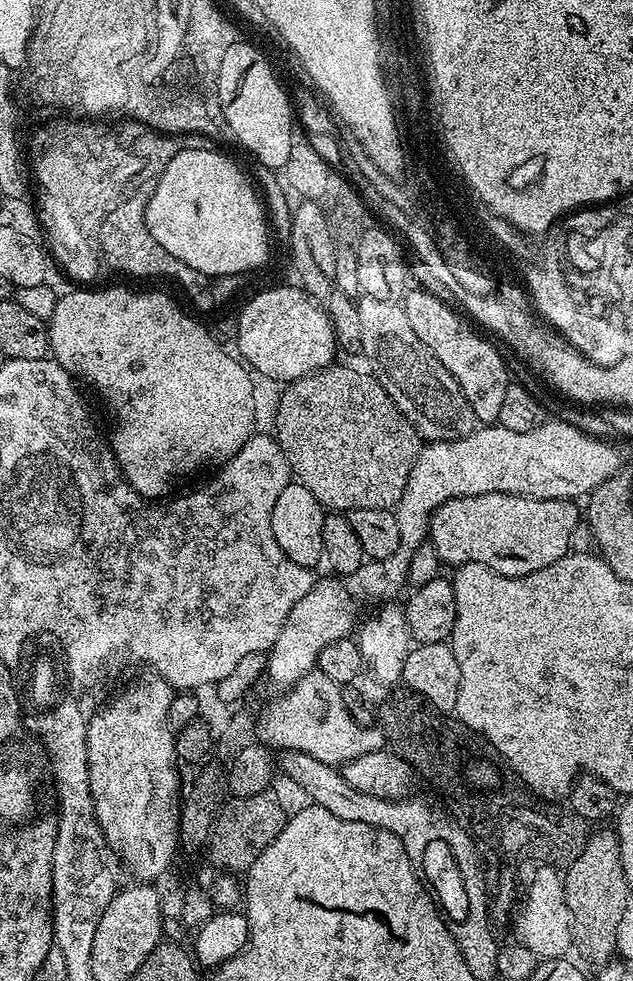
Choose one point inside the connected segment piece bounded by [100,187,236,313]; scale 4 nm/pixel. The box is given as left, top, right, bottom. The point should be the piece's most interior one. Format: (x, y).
(125, 241)

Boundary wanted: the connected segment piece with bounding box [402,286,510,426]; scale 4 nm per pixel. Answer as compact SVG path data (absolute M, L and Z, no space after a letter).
M427 287L415 288L405 292L402 301L410 330L414 330L414 334L418 334L418 342L422 342L422 346L426 346L430 354L434 354L434 358L454 374L454 382L458 382L462 394L466 394L466 402L470 402L470 410L474 410L477 421L484 426L495 425L510 382L508 368L499 350L487 340L487 335L477 331L459 312L460 317L449 301L440 300Z

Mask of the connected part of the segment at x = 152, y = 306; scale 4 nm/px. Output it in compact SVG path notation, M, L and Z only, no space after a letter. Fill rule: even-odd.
M104 288L101 292L68 292L52 308L52 320L47 321L48 347L56 363L62 365L73 377L85 380L104 392L113 392L108 404L112 407L112 416L116 419L116 429L110 432L112 453L120 464L120 471L128 479L128 484L145 500L153 502L167 497L175 480L196 472L200 464L205 464L211 470L218 470L230 458L246 446L246 442L257 431L256 428L256 388L252 385L253 373L235 355L231 356L220 344L195 320L195 315L187 316L164 292L131 292L128 288Z

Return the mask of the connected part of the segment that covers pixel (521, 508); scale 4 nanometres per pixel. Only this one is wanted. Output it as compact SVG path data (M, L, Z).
M478 494L466 498L447 500L437 508L430 525L430 545L451 566L482 562L503 576L525 576L558 562L558 558L568 555L572 547L574 526L582 522L582 512L575 508L571 499L531 500L529 496L511 496L510 494Z

